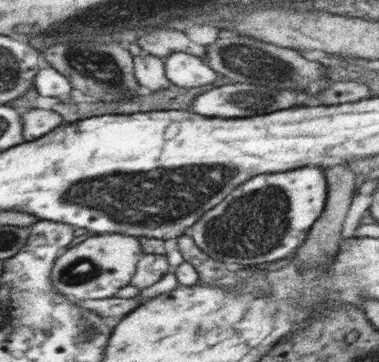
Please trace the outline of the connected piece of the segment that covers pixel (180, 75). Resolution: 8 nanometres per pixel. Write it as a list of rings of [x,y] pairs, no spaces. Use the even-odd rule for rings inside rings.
[[[184,52],[169,54],[165,58],[165,75],[176,86],[196,88],[212,84],[217,79],[216,71],[200,57]]]

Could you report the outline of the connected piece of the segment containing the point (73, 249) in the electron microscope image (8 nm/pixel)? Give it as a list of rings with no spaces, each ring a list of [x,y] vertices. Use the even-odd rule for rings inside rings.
[[[102,234],[92,236],[76,246],[76,242],[69,249],[60,255],[51,272],[52,286],[61,294],[73,297],[78,300],[98,300],[100,298],[112,298],[115,294],[129,284],[132,275],[140,259],[144,256],[142,247],[136,236],[126,234]]]

